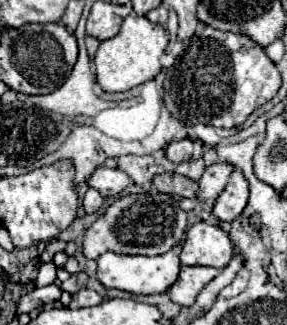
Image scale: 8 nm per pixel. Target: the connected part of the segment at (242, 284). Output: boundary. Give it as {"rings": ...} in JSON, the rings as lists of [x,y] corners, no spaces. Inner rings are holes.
{"rings":[[[242,268],[242,270],[236,274],[234,282],[232,282],[232,284],[228,284],[228,286],[220,292],[220,296],[222,296],[222,298],[238,296],[238,294],[246,288],[246,284],[248,284],[248,270],[246,270],[246,268]]]}

